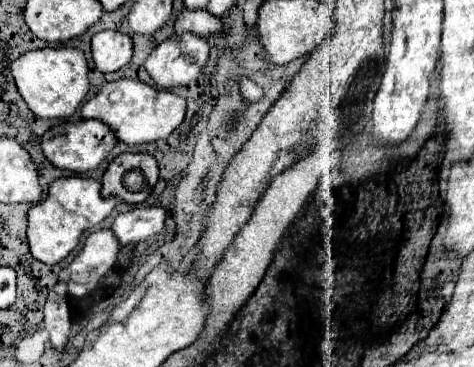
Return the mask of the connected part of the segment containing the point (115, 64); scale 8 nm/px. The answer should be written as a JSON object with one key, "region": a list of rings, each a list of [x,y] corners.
{"region":[[[100,31],[92,37],[92,57],[98,71],[114,73],[130,61],[132,39],[118,31]]]}

